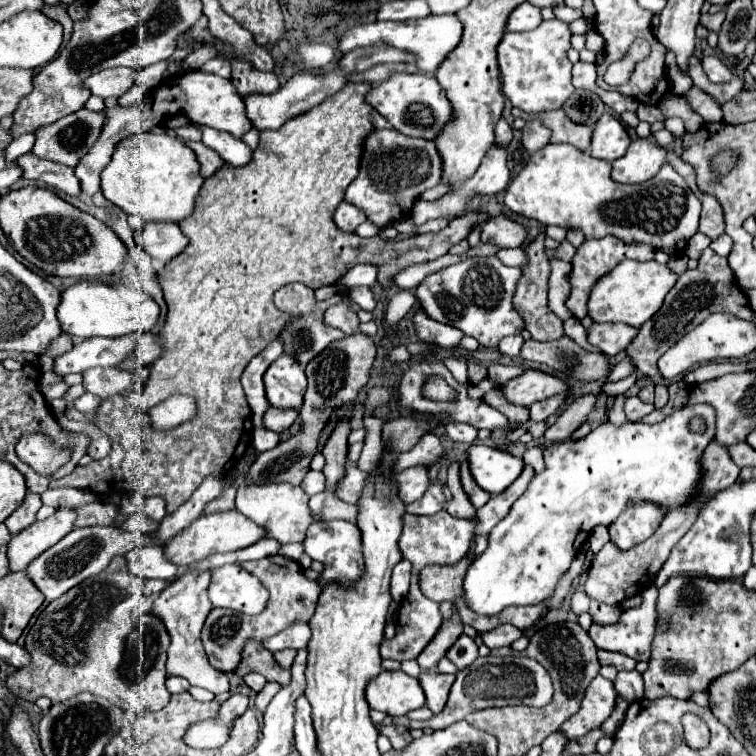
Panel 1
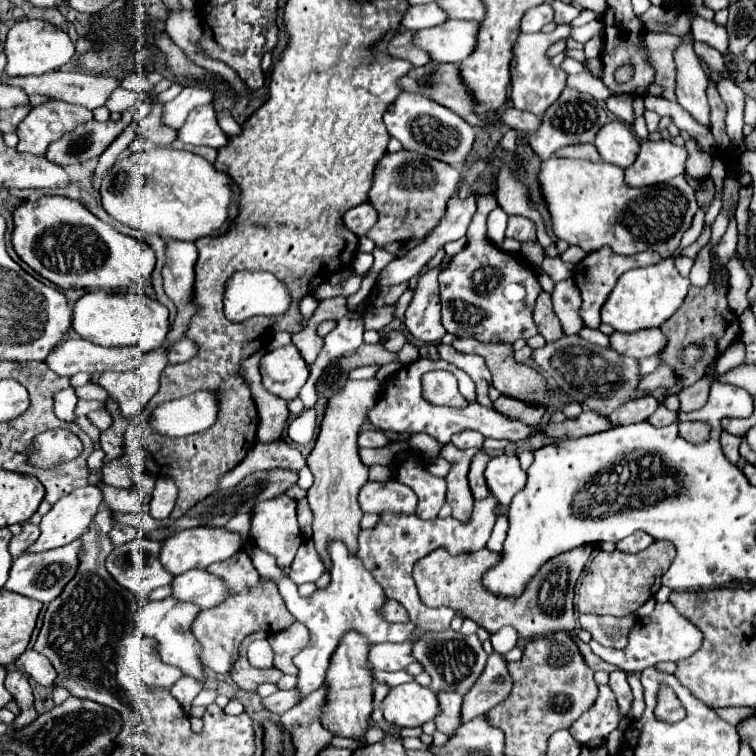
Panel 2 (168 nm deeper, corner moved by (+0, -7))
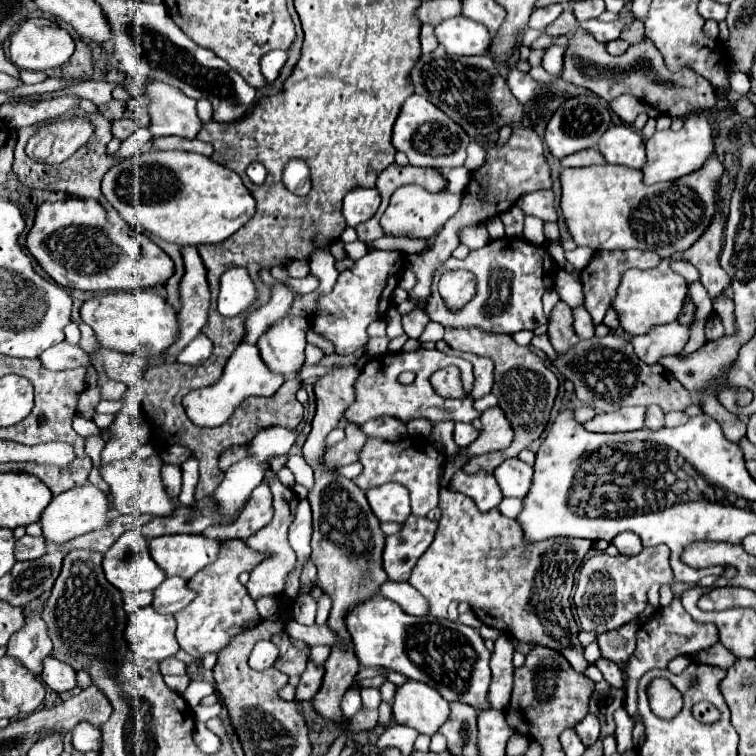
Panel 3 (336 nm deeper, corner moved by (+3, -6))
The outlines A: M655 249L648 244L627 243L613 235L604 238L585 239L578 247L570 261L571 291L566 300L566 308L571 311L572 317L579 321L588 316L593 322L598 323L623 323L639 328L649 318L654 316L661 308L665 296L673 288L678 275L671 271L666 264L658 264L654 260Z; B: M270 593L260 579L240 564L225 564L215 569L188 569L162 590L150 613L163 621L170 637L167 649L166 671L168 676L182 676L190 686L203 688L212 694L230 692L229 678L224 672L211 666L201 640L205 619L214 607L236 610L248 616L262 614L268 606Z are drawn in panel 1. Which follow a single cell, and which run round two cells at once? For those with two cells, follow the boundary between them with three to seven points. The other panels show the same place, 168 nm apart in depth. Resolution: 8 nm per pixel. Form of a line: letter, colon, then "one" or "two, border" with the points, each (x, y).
A: two, border (653, 260), (625, 258), (601, 276), (590, 288), (586, 302), (588, 315)
B: two, border (213, 570), (207, 588), (208, 599), (213, 607)

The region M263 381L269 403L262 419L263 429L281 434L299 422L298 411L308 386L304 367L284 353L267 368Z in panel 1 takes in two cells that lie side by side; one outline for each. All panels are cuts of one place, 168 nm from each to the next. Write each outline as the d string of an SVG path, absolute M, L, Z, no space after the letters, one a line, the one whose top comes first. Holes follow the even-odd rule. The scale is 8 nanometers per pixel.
M287 354L279 356L263 376L269 407L280 410L300 410L308 380L304 367Z
M269 407L264 412L262 426L263 429L281 434L295 422L299 422L297 410L280 410L279 408Z

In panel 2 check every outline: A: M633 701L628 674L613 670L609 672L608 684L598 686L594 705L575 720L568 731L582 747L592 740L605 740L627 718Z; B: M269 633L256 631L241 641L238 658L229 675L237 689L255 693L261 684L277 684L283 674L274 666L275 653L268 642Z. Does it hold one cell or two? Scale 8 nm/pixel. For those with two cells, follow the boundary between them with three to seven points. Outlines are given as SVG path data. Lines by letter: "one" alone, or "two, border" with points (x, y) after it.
A: two, border (608, 684), (616, 700), (618, 713), (623, 718)
B: two, border (267, 640), (256, 639), (252, 641), (247, 646), (247, 660), (259, 668), (273, 666)

